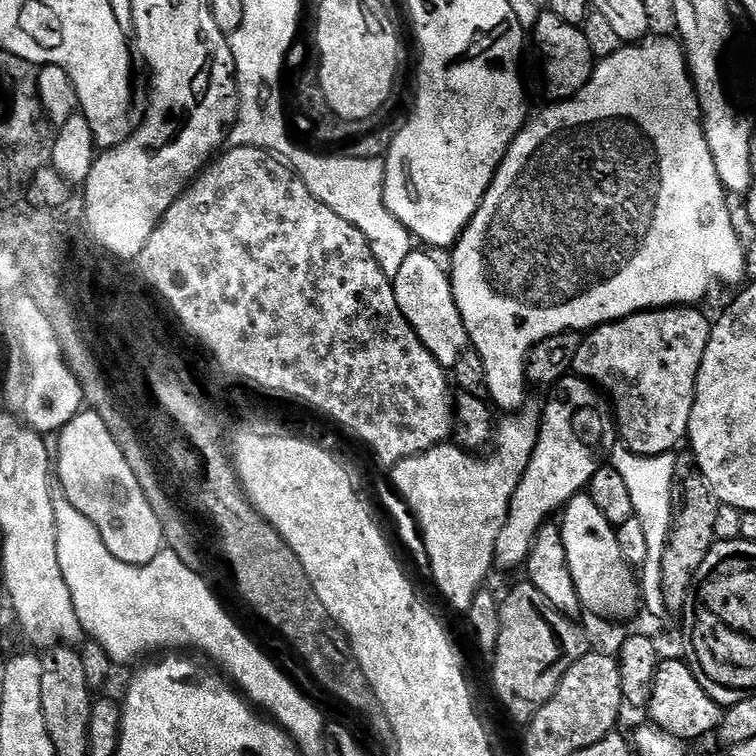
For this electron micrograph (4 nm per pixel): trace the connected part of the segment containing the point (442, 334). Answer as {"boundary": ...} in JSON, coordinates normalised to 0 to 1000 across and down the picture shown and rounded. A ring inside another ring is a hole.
{"boundary":[[[546,331],[532,347],[526,362],[519,368],[522,399],[533,419],[566,463],[575,468],[586,483],[594,483],[608,464],[620,456],[619,439],[611,426],[610,413],[601,399],[598,372],[591,356],[565,332]]]}

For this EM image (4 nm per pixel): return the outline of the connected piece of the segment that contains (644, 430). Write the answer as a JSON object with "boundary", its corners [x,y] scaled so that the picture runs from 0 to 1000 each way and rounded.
{"boundary":[[[890,405],[841,413],[807,429],[796,429],[769,448],[759,468],[757,492],[782,505],[807,530],[812,565],[823,586],[841,602],[868,603],[906,586],[913,542],[921,525],[921,501],[942,440],[939,423],[921,405]]]}

